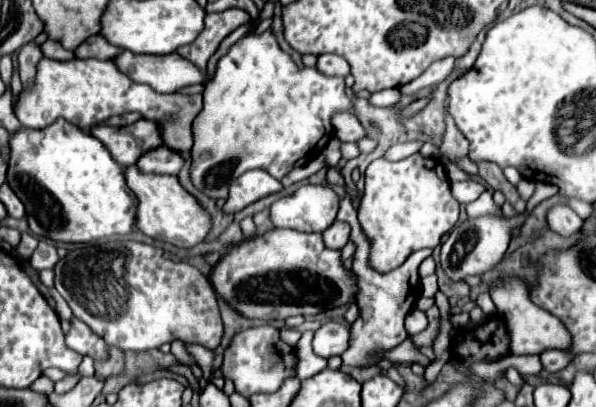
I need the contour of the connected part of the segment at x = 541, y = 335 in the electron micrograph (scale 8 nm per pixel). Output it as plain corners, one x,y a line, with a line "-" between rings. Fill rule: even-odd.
500,277
490,285
490,297
498,309
498,315
506,317
506,323
510,325
512,333
512,349
514,355
540,355
542,349
556,347
556,349
566,349
570,345
570,335
566,333
566,327
550,313
544,309
536,307
528,299
528,289
518,277

